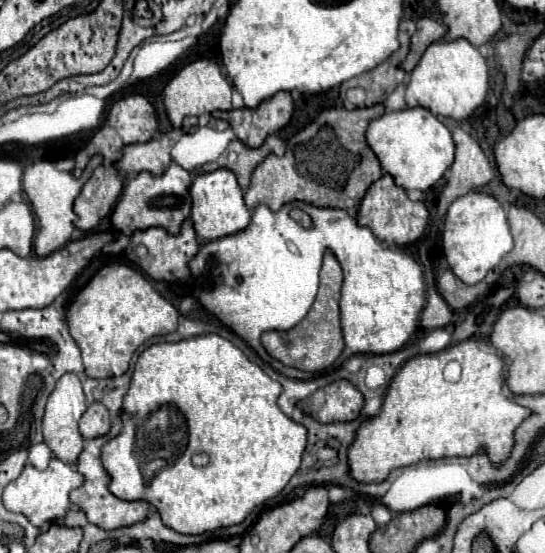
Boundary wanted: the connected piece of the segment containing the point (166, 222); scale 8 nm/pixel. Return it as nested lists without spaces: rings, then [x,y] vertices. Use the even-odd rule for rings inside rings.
[[[171,163],[169,169],[159,177],[153,177],[149,173],[135,175],[123,187],[119,203],[117,203],[117,207],[111,215],[111,221],[113,221],[115,229],[125,233],[125,235],[133,235],[133,231],[149,229],[149,227],[163,227],[169,233],[179,233],[181,223],[191,213],[189,185],[191,185],[189,171],[185,171],[181,165],[175,165],[175,163]]]

